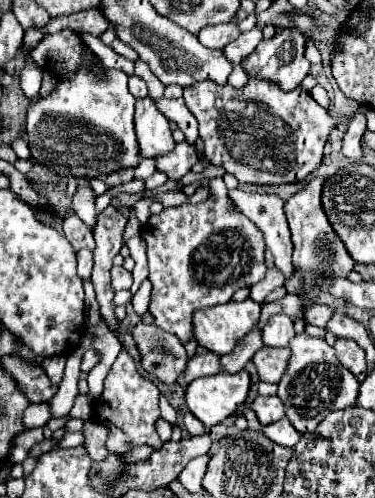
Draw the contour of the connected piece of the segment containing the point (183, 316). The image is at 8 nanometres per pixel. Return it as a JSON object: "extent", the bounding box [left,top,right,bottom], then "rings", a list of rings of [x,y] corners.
{"extent":[141,178,267,342],"rings":[[[213,178],[209,180],[209,196],[207,200],[199,202],[199,204],[181,204],[181,206],[175,206],[175,208],[165,208],[163,214],[155,214],[155,216],[149,216],[147,224],[141,226],[141,236],[145,238],[147,242],[147,258],[149,258],[149,280],[153,282],[153,294],[151,294],[151,308],[149,312],[155,316],[155,324],[171,334],[175,334],[181,342],[187,342],[193,338],[193,314],[201,308],[213,308],[213,306],[219,306],[219,304],[225,304],[231,300],[233,292],[237,288],[243,288],[243,286],[253,286],[257,282],[261,282],[265,278],[265,272],[267,272],[267,266],[265,266],[265,238],[263,234],[259,232],[259,228],[233,204],[233,200],[229,198],[227,194],[227,186],[223,182],[223,178]]]}

